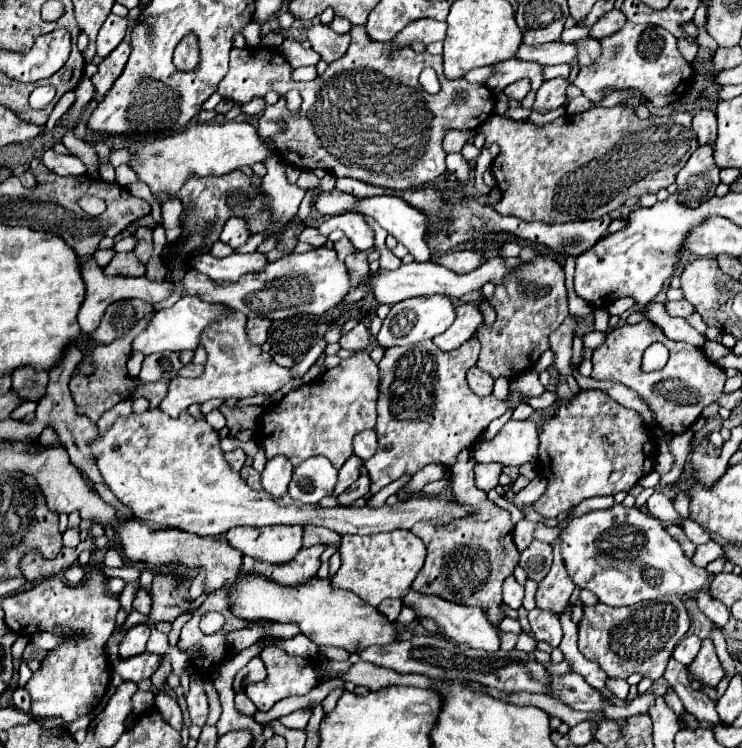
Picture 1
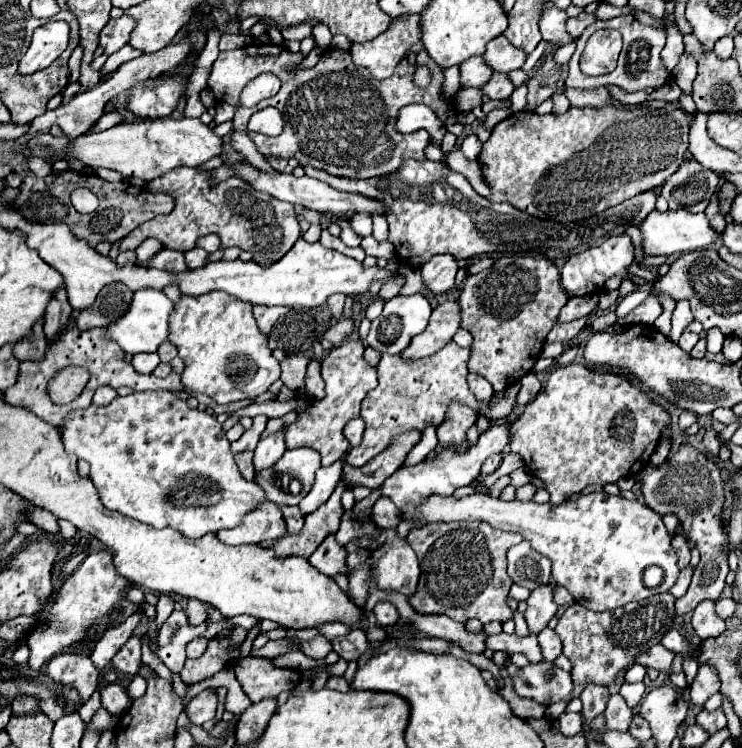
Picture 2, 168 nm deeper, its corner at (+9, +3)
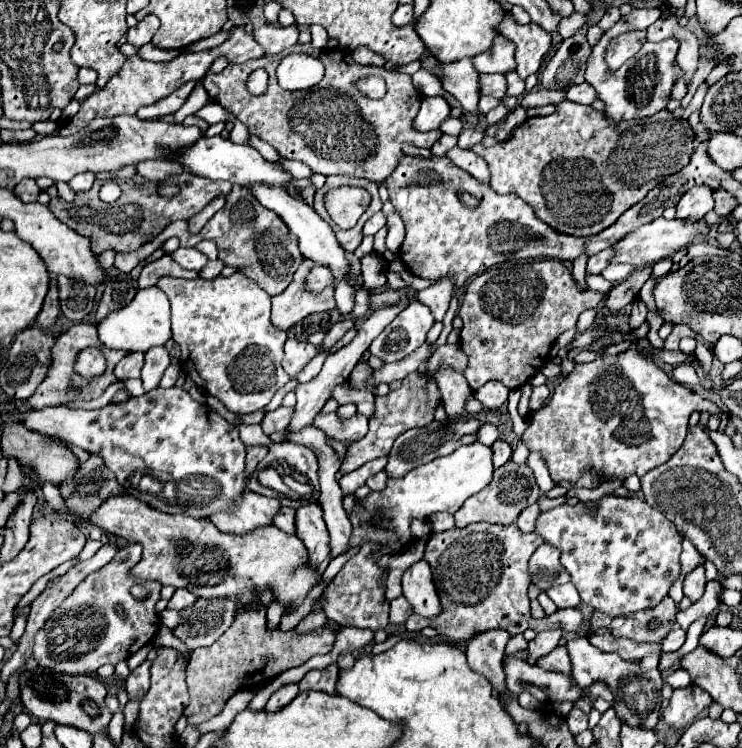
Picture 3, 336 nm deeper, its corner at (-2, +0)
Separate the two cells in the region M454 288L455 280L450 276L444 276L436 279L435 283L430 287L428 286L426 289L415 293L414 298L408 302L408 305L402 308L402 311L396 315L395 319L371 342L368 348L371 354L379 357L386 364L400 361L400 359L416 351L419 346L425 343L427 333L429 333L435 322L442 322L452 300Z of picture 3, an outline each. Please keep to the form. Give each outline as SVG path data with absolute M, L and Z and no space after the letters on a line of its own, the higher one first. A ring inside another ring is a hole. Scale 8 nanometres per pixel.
M450 276L440 277L436 279L433 285L428 286L414 295L414 299L420 301L431 309L433 318L436 322L442 322L445 312L452 300L452 292L454 292L455 280Z
M413 298L368 349L385 364L400 361L425 343L435 322L431 309Z

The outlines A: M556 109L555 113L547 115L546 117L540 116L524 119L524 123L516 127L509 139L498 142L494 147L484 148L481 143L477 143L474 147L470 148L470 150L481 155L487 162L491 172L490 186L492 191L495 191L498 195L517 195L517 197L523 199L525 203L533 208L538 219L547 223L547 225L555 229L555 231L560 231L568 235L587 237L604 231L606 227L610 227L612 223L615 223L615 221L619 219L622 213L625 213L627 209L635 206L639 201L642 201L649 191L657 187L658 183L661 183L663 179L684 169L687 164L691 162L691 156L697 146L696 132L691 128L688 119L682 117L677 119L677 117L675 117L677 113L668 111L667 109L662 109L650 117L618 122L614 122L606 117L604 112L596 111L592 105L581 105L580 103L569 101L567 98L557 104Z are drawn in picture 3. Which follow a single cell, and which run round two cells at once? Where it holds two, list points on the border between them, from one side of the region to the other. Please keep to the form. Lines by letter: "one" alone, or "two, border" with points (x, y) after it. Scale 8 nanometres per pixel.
A: one

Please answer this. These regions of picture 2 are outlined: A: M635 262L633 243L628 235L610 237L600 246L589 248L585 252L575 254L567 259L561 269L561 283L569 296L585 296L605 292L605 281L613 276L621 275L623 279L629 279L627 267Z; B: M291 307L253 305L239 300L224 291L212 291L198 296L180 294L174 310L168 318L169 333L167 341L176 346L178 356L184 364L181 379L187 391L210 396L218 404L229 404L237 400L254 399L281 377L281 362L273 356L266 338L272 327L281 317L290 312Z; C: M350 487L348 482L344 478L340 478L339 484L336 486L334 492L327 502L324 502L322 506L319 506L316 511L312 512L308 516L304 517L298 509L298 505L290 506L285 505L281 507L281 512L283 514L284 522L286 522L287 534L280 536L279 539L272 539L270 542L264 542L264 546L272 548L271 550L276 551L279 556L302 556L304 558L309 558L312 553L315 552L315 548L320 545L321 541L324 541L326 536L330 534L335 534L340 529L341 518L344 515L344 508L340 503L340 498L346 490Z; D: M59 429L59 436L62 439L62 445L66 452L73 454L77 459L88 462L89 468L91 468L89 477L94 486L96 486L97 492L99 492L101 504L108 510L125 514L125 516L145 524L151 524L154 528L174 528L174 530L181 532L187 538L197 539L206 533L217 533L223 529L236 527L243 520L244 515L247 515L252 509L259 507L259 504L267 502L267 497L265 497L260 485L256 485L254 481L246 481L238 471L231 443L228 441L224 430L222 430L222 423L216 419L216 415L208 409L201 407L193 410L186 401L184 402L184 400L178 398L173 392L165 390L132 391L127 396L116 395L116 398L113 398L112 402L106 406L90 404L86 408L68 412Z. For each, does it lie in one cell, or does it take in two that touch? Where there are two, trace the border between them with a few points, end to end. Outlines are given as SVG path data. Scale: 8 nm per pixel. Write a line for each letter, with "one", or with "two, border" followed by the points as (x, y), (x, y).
A: one
B: two, border (253, 305), (252, 314), (256, 325), (267, 336)
C: two, border (305, 517), (298, 532), (287, 534)
D: one

